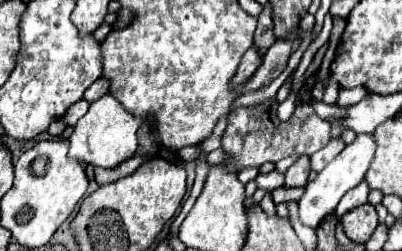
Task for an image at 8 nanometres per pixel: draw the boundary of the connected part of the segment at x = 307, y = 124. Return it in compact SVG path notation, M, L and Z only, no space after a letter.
M270 99L270 101L264 101L264 103L254 105L254 107L236 107L228 115L228 127L226 127L224 135L222 135L222 149L226 153L234 155L234 163L228 163L230 169L240 171L242 167L260 167L266 161L278 163L280 159L290 157L290 155L312 155L312 153L316 153L318 149L322 149L330 141L330 123L320 119L316 115L316 111L312 109L312 105L298 103L294 113L292 113L292 117L288 121L280 121L276 111L278 111L278 101Z

